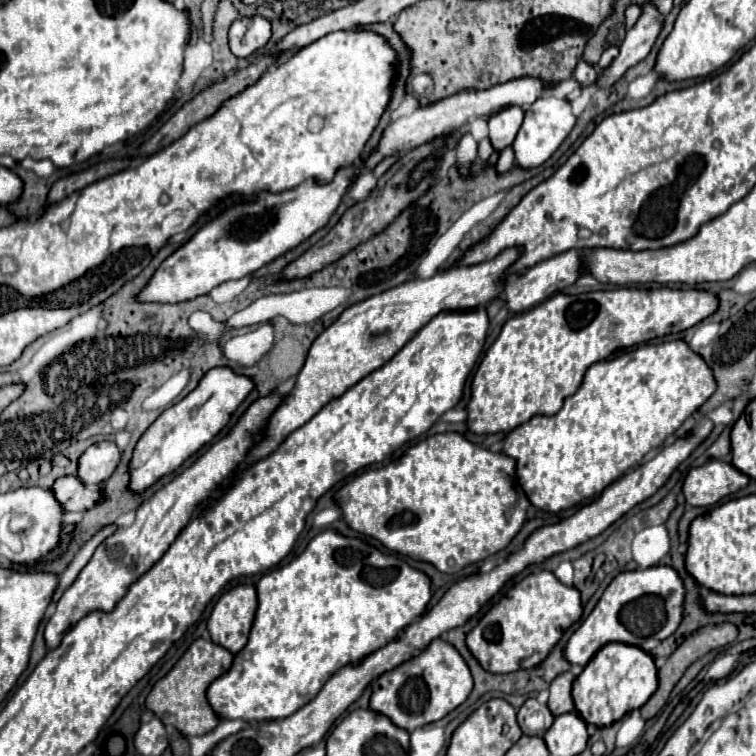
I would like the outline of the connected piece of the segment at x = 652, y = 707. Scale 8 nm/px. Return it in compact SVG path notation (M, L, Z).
M720 623L720 625L706 625L698 631L694 631L668 659L666 665L658 669L658 689L654 695L646 701L646 705L640 709L642 719L652 719L662 705L666 703L672 687L678 683L678 679L684 675L684 671L702 655L716 647L724 647L732 643L738 637L738 629L732 623Z

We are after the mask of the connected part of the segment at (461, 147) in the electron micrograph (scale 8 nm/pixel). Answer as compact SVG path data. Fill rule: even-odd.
M466 133L460 141L458 141L458 147L456 147L456 165L460 169L462 175L468 175L470 171L470 165L476 161L476 141L472 139L470 133Z

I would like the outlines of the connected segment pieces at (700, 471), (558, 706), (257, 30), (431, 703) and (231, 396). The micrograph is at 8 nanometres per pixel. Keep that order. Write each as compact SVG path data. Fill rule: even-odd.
M708 461L706 465L692 467L684 479L684 499L694 507L716 505L722 497L736 493L748 485L748 477L724 461Z
M570 671L560 673L552 685L550 685L550 697L548 697L548 709L552 715L562 713L574 713L574 701L572 701L572 681L574 675Z
M240 17L230 27L230 49L236 57L250 57L270 39L270 21L264 17Z
M434 639L424 651L410 657L402 665L382 673L372 683L370 709L382 713L394 721L400 729L414 731L428 723L434 723L454 711L472 691L472 675L460 653L446 641Z
M214 367L204 373L196 389L184 399L168 407L138 439L130 459L130 493L142 493L152 487L164 475L174 473L188 457L196 455L206 443L210 443L236 413L240 403L254 389L254 381L246 375L234 373L230 367Z

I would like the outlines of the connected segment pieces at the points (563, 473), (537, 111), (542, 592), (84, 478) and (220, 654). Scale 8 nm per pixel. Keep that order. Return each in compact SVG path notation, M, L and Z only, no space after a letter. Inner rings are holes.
M682 339L644 345L616 359L592 365L586 371L580 389L564 401L556 415L536 415L514 427L504 439L502 453L516 459L516 481L530 505L540 511L560 513L600 495L610 483L638 467L648 453L674 437L682 423L698 411L714 389L716 381L710 367L700 355L690 351Z
M552 95L536 99L526 111L524 111L524 123L514 139L514 153L516 153L516 165L524 169L532 169L542 165L568 137L576 123L576 117L572 115L570 107L558 107L558 99Z
M550 571L530 573L514 583L498 603L494 603L478 625L466 635L470 653L482 669L490 673L512 673L536 667L546 659L550 649L560 641L562 627L570 627L582 615L580 593L574 587L562 585Z
M100 441L90 445L78 459L76 477L84 485L98 485L112 475L120 463L120 451L112 441Z
M202 637L192 641L192 645L184 651L178 663L154 683L150 695L146 697L146 709L152 711L164 725L178 729L184 737L210 733L220 723L220 717L206 701L206 687L230 669L232 659L234 655L230 651L212 641L206 641Z

